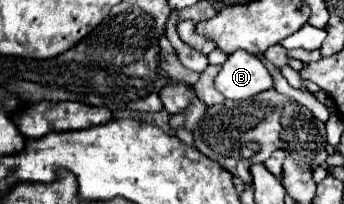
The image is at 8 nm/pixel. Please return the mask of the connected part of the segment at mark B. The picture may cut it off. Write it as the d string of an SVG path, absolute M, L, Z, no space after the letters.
M237 50L221 66L221 72L215 78L215 86L229 100L245 100L269 90L273 80L257 56L245 50Z

